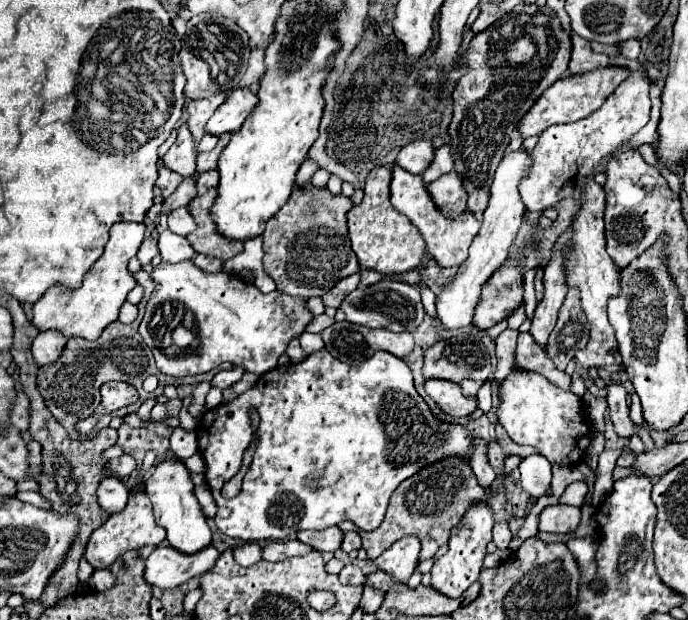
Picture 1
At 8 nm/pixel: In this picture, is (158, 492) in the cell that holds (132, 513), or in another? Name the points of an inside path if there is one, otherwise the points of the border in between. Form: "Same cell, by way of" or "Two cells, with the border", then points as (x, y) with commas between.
Two cells, with the border (146, 495), (152, 502), (152, 509), (157, 524), (159, 524), (159, 526), (162, 526), (166, 530), (166, 540)

